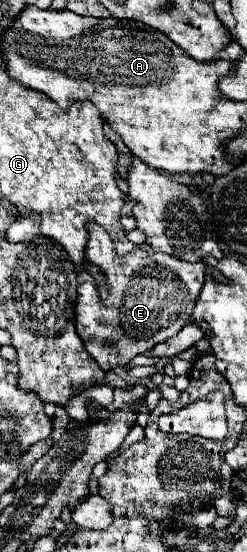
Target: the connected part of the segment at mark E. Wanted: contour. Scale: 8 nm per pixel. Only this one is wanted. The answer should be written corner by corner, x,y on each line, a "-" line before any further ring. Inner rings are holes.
91,223
87,229
91,233
87,243
87,259
101,267
111,289
107,299
99,299
95,279
81,271
77,277
79,295
75,325
87,353
105,373
115,365
125,367
135,355
145,353
153,345
173,337
189,321
195,307
195,293
201,291
207,275
225,283
225,277
203,261
187,263
173,255
149,251
147,247
137,247
129,255
117,257
113,241
101,225

